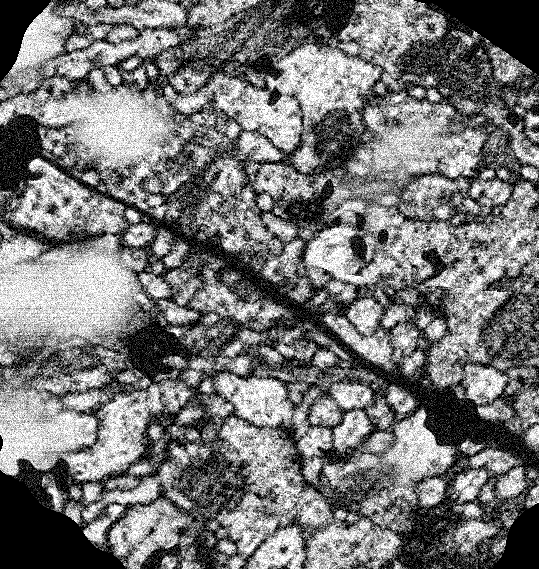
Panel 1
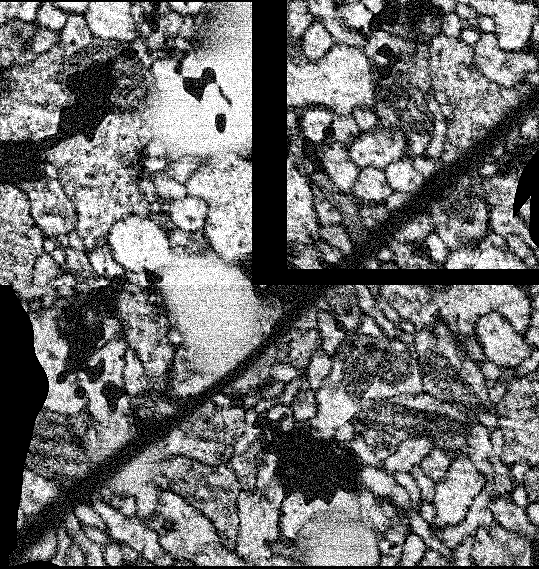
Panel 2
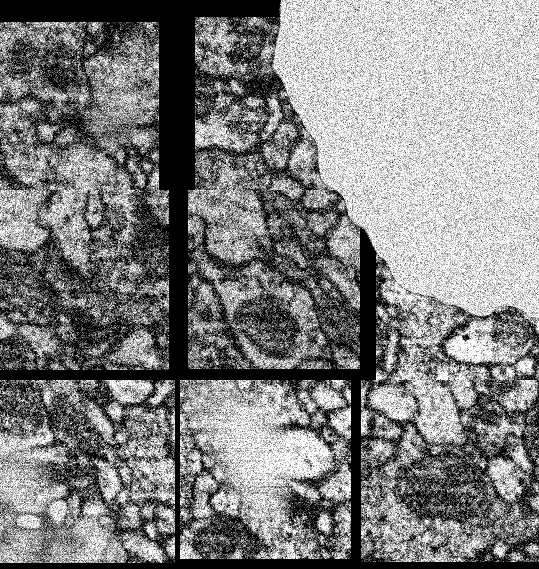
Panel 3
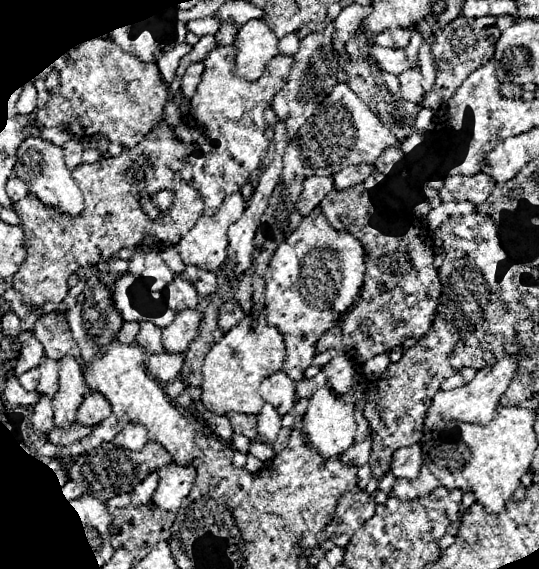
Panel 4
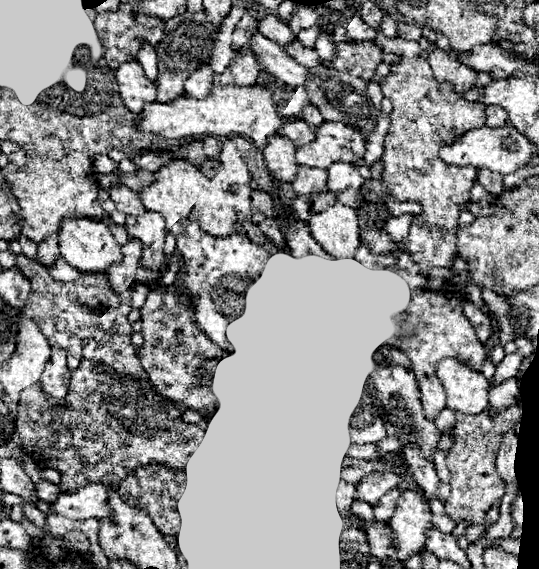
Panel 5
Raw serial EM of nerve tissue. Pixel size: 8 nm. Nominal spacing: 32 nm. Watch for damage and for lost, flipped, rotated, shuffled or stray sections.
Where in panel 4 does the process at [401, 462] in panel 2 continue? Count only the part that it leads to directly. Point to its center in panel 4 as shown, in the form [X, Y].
[390, 60]

